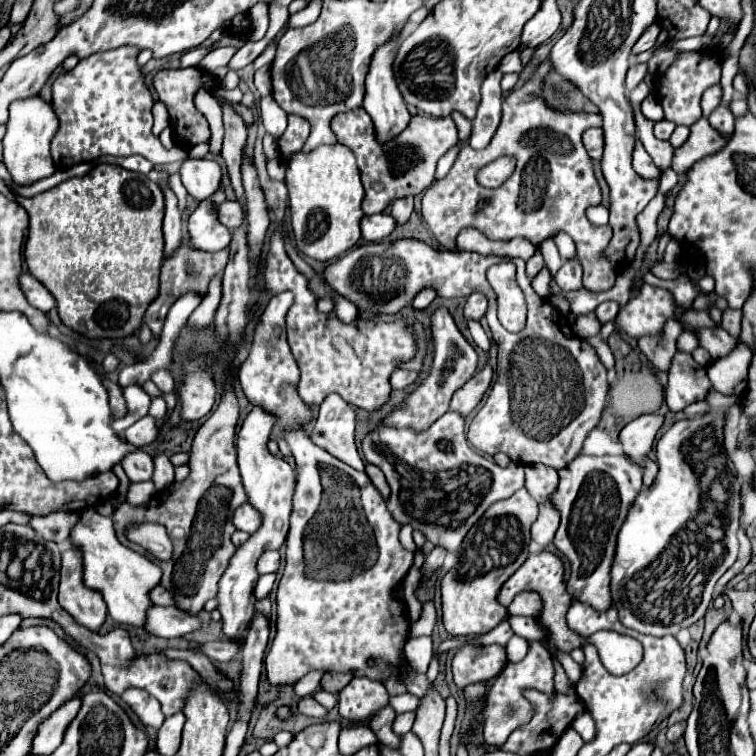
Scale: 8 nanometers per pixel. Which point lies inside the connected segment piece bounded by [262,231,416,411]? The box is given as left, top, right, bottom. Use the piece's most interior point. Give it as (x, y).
(356, 361)

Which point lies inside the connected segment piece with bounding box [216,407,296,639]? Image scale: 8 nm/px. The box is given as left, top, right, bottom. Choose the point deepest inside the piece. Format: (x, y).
(269, 482)

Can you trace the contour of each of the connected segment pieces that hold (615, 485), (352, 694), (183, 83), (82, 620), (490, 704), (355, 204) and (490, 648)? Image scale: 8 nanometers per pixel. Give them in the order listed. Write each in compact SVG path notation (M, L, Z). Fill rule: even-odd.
M578 455L568 467L560 469L560 485L554 493L554 505L560 511L560 527L554 545L570 561L570 579L566 591L572 599L582 599L598 611L612 605L610 565L616 551L616 535L626 519L628 507L642 489L642 467L622 455Z
M354 677L338 697L340 715L350 723L368 721L384 705L388 705L388 691L368 677Z
M162 69L154 75L152 85L158 93L158 101L162 101L168 109L170 127L172 127L172 133L174 133L174 139L176 139L176 147L182 147L182 149L188 151L190 147L194 147L198 143L208 143L210 141L208 121L194 107L194 97L196 97L200 87L204 87L208 93L214 93L214 89L216 89L214 75L204 71L204 69Z
M72 547L62 553L58 603L66 609L78 625L98 631L106 619L106 603L102 595L82 585L82 555Z
M532 641L528 655L518 663L508 663L504 671L498 675L496 683L492 685L488 701L480 711L480 717L486 719L482 735L488 745L502 745L518 725L524 725L526 721L530 721L532 707L528 701L522 701L522 689L526 687L534 687L544 693L554 693L554 663L550 653L544 649L540 641Z
M322 145L312 153L296 153L286 163L286 187L290 193L290 223L296 239L296 247L316 259L316 261L330 261L340 257L344 251L352 249L360 239L360 219L362 213L362 197L364 187L360 183L360 171L356 167L356 157L344 145Z
M464 645L452 657L452 677L458 689L496 677L506 665L502 645Z

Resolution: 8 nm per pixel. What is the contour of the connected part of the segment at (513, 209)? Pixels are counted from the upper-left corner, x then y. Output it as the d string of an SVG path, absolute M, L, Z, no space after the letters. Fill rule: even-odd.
M550 61L542 63L534 77L518 91L512 91L508 97L504 97L502 103L502 121L492 137L490 145L482 151L474 151L470 145L460 147L460 153L448 171L448 175L434 183L422 199L422 217L428 223L430 231L438 239L438 243L446 249L454 249L454 239L464 227L476 227L480 229L488 239L512 239L512 237L524 237L532 243L542 243L548 237L554 237L558 231L566 231L574 243L576 243L576 253L578 259L584 267L584 287L590 291L608 291L614 281L616 281L616 271L612 269L610 261L604 257L604 249L612 239L612 229L610 227L594 227L586 219L586 207L598 205L600 203L600 187L594 177L592 169L592 159L588 157L584 145L582 145L582 133L588 127L600 127L602 125L602 115L590 115L590 113L560 113L550 107L546 107L544 101L540 101L540 85L542 77L550 71ZM502 155L514 155L516 157L516 171L512 177L498 189L484 189L477 182L477 172L484 163L490 163Z

